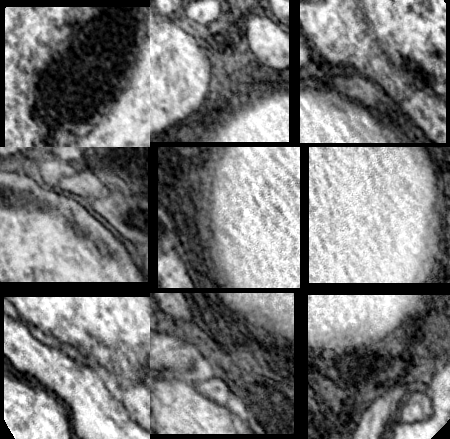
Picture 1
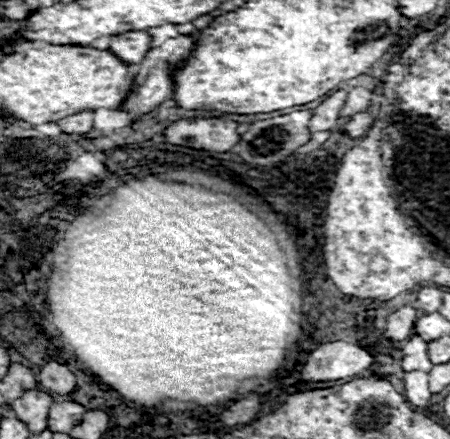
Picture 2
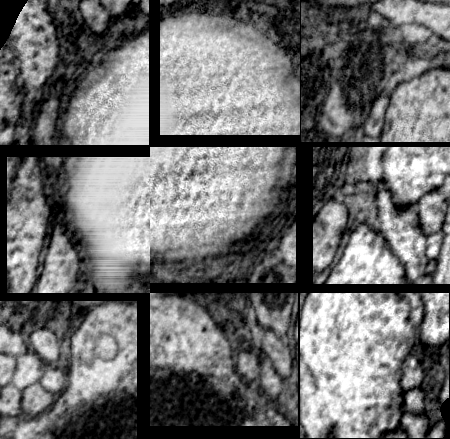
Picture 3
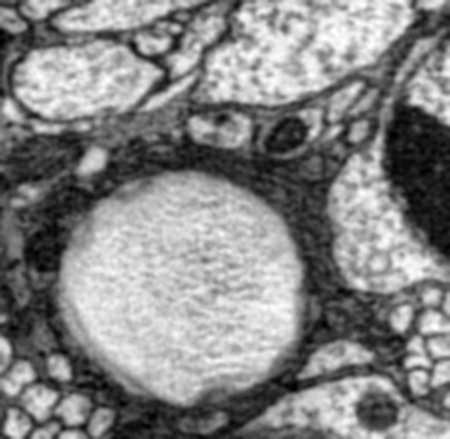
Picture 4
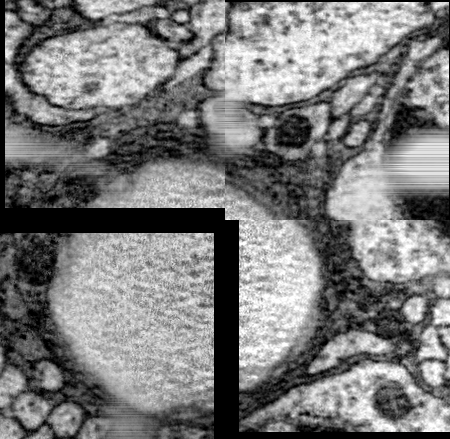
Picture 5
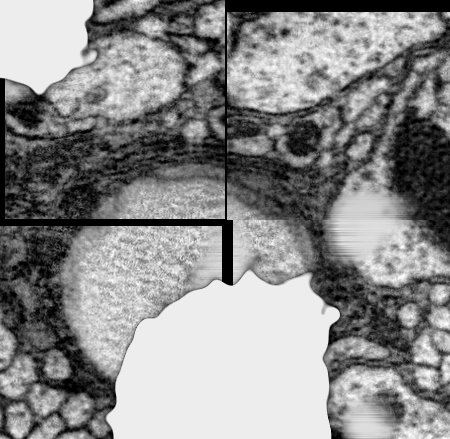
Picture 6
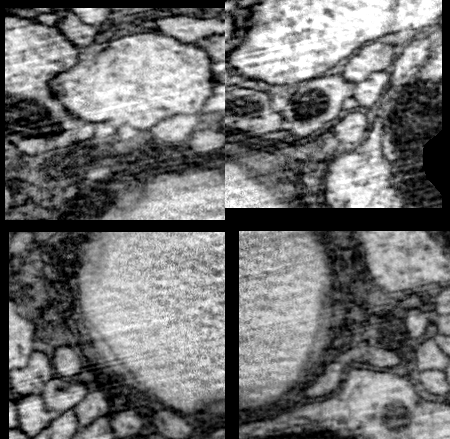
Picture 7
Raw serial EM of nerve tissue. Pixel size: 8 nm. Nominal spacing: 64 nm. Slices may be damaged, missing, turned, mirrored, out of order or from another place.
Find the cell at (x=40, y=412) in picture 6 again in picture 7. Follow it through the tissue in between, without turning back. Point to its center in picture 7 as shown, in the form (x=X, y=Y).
(x=59, y=397)

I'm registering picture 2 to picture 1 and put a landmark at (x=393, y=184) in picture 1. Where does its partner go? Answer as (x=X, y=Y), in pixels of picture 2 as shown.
(x=158, y=366)

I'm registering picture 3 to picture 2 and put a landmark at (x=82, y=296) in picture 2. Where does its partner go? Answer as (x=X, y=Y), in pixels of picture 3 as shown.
(x=226, y=46)

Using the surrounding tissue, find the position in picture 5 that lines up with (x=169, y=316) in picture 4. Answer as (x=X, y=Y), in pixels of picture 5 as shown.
(x=157, y=329)

